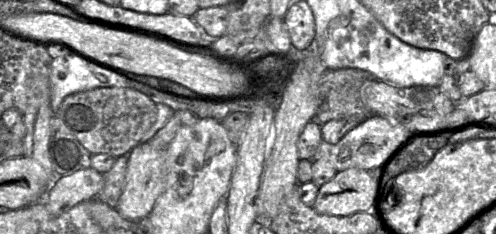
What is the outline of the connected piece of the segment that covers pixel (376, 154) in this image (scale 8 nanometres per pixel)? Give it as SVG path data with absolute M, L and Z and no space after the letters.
M370 115L358 126L346 133L338 143L330 144L321 141L316 154L312 158L312 162L317 159L327 160L338 172L349 168L380 169L387 164L398 144L410 133L405 127L393 123L387 118Z

